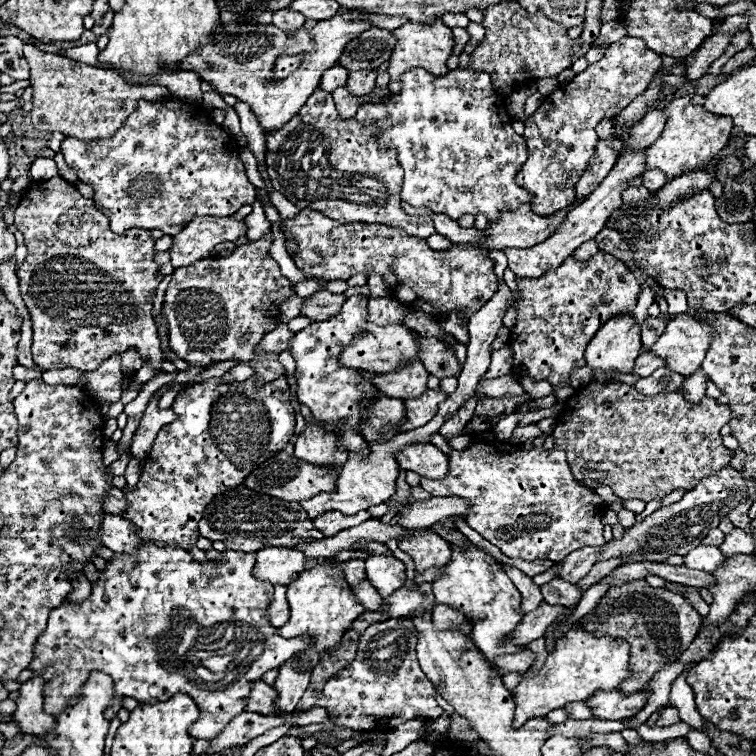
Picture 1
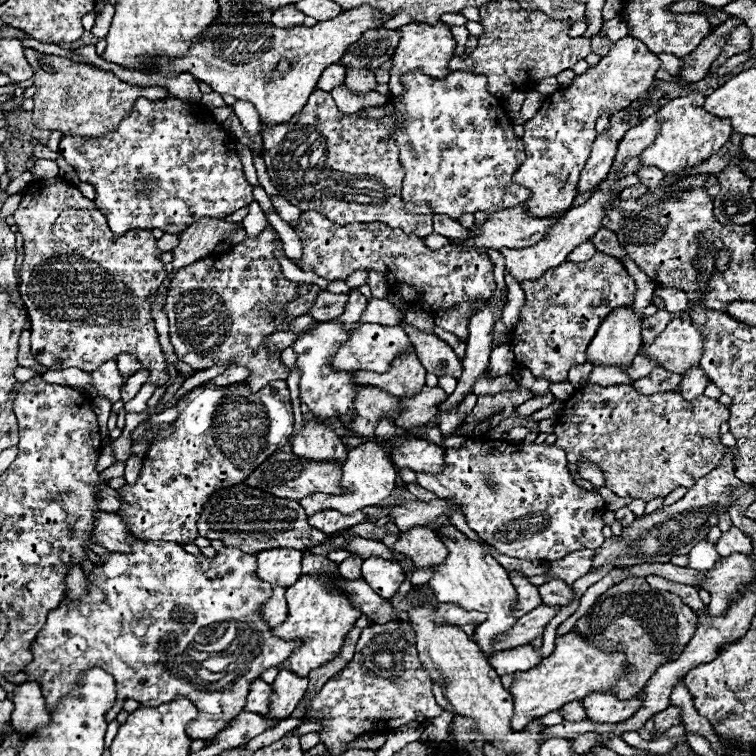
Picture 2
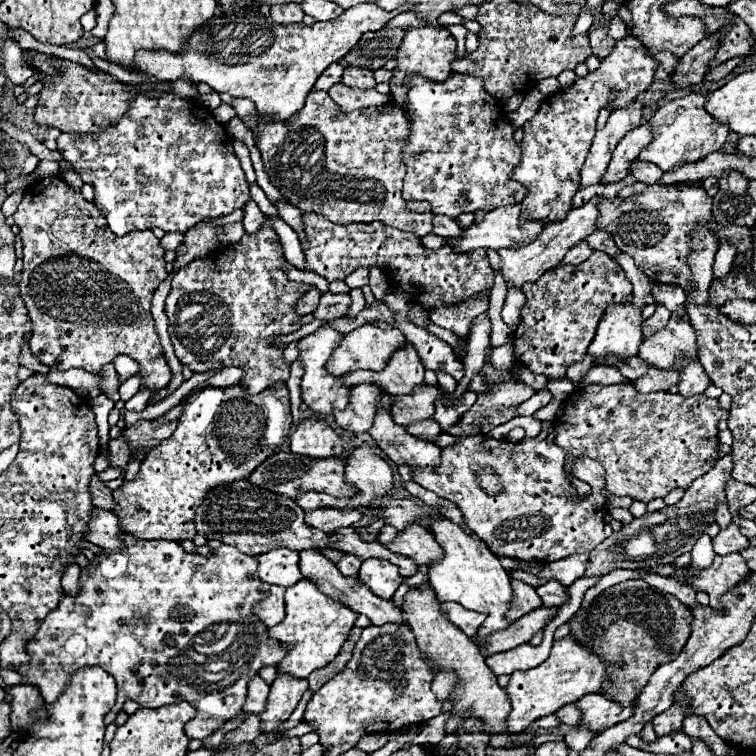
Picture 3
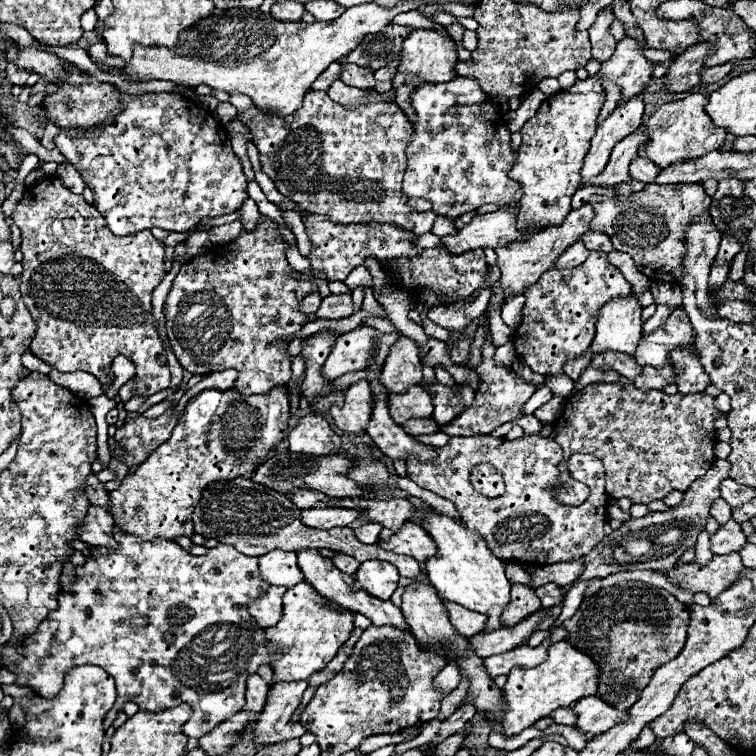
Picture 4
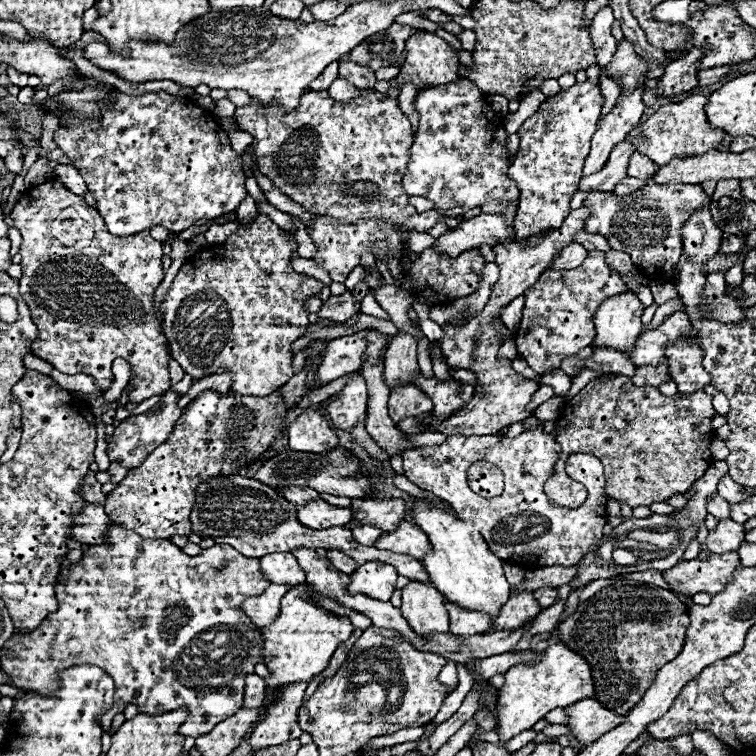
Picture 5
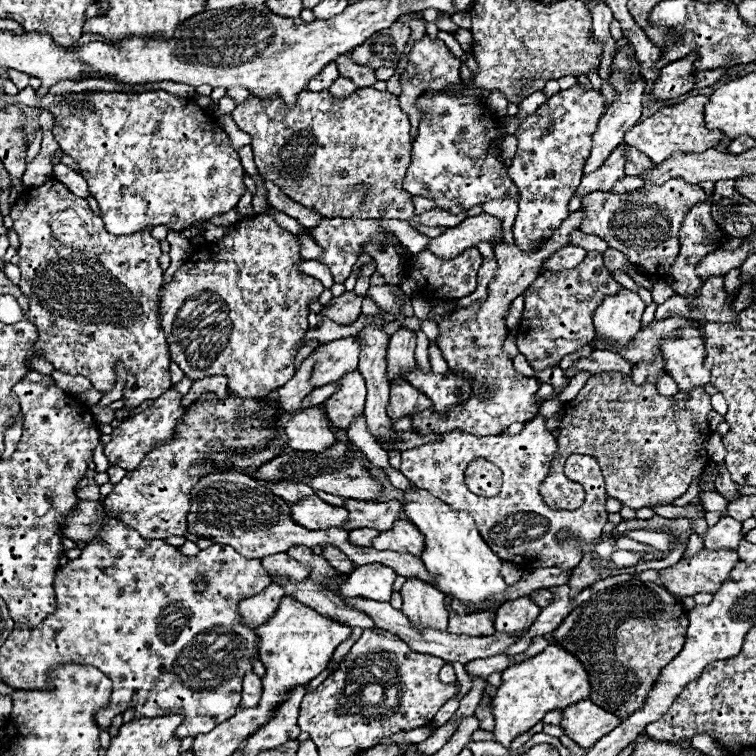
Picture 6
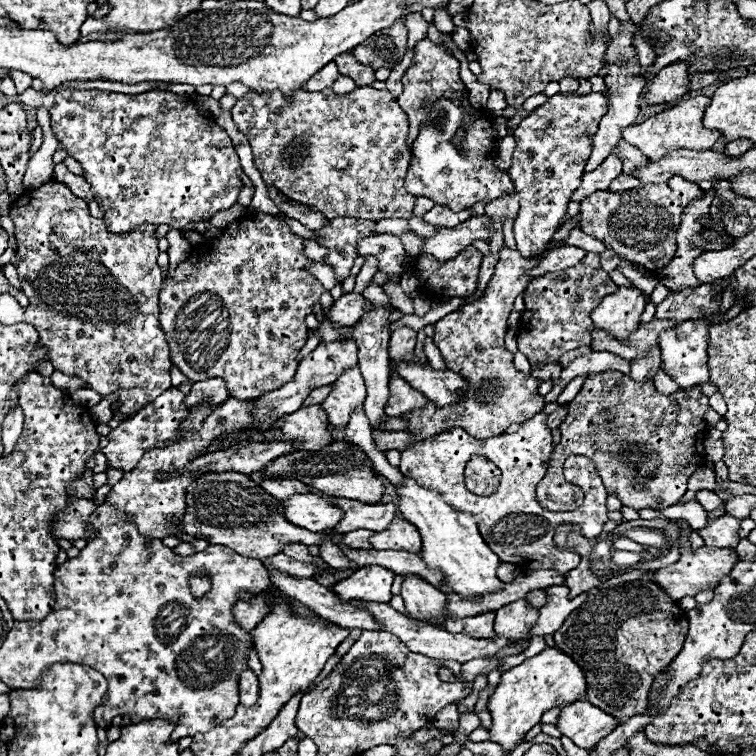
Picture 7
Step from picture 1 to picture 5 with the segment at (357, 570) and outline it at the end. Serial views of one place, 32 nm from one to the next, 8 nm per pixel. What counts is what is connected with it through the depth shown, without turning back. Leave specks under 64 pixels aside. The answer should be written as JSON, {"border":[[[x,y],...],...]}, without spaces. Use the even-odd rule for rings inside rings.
{"border":[[[328,550],[328,556],[326,556],[340,572],[346,572],[346,574],[352,574],[354,572],[354,568],[358,568],[358,564],[350,558],[350,556],[346,556],[346,554],[342,554],[342,552],[338,552],[338,550]]]}

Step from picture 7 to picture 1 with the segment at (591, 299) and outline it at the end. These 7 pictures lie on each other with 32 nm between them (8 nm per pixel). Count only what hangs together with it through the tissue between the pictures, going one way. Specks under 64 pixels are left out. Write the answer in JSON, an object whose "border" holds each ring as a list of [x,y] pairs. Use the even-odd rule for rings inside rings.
{"border":[[[598,252],[586,262],[570,256],[540,278],[518,278],[518,290],[518,316],[508,342],[514,358],[512,372],[526,372],[534,382],[546,380],[552,386],[568,386],[570,374],[586,366],[584,348],[598,328],[618,312],[632,314],[642,286],[618,258]]]}

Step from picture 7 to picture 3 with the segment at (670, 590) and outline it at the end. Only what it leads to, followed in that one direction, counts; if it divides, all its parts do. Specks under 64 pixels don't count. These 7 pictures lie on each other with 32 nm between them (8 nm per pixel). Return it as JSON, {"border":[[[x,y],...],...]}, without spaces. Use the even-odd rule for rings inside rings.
{"border":[[[732,552],[728,556],[716,556],[714,564],[706,570],[698,570],[698,568],[688,568],[688,570],[694,570],[694,580],[690,582],[690,586],[696,592],[704,590],[710,594],[712,610],[722,610],[720,598],[726,592],[734,590],[738,582],[748,580],[752,572],[746,560],[738,552]]]}

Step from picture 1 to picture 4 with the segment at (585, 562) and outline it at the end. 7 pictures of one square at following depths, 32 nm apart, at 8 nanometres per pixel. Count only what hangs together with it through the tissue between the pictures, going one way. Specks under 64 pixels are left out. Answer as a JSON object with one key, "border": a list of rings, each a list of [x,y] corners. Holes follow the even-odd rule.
{"border":[[[580,556],[578,560],[568,560],[568,562],[558,562],[558,564],[542,566],[542,568],[538,568],[532,574],[534,582],[528,584],[528,586],[530,588],[538,588],[538,586],[544,586],[548,582],[554,582],[558,586],[570,586],[584,572],[584,558],[586,556]]]}

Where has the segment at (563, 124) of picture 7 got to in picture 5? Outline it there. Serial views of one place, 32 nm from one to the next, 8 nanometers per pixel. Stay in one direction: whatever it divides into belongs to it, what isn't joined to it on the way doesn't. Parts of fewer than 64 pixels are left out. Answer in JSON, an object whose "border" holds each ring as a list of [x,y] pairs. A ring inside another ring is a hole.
{"border":[[[590,80],[576,82],[572,88],[550,96],[518,130],[520,150],[508,172],[522,192],[514,220],[518,242],[526,244],[530,236],[558,228],[570,214],[570,198],[578,190],[582,166],[590,152],[590,140],[596,132],[602,104],[604,96],[600,94],[598,84],[592,84]]]}

